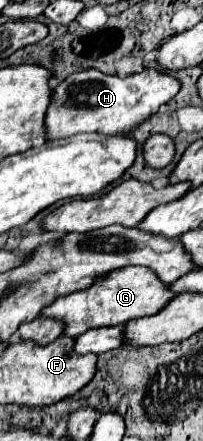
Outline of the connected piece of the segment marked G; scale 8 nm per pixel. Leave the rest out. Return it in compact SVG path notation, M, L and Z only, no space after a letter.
M125 267L119 271L113 271L107 279L95 283L93 287L85 291L77 291L65 297L57 297L51 305L47 305L41 315L45 317L57 317L65 321L65 335L77 337L93 327L111 327L111 325L125 325L131 319L139 319L145 315L155 315L173 299L173 291L169 291L169 285L161 283L157 275L153 275L147 267Z

